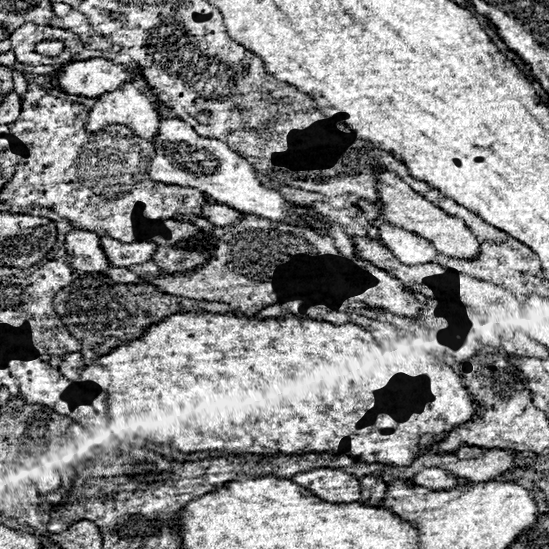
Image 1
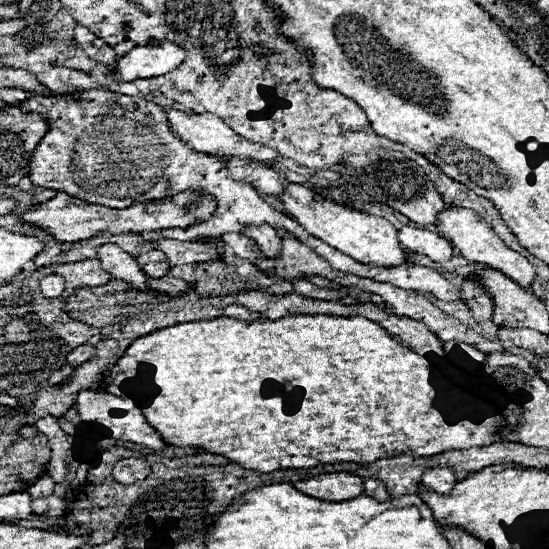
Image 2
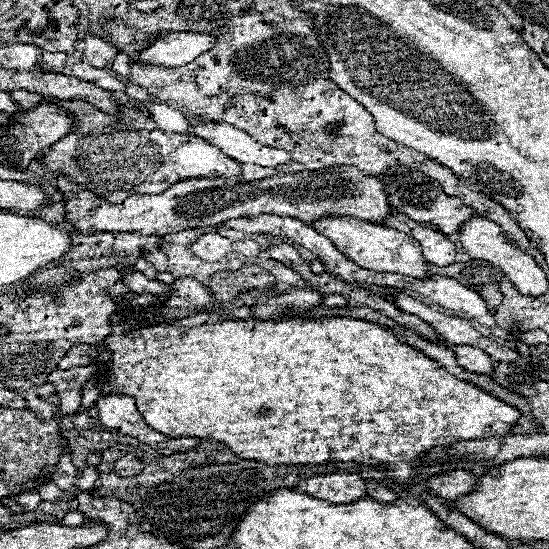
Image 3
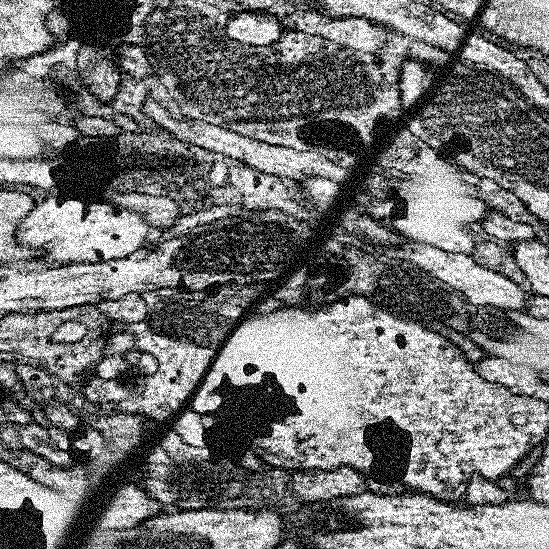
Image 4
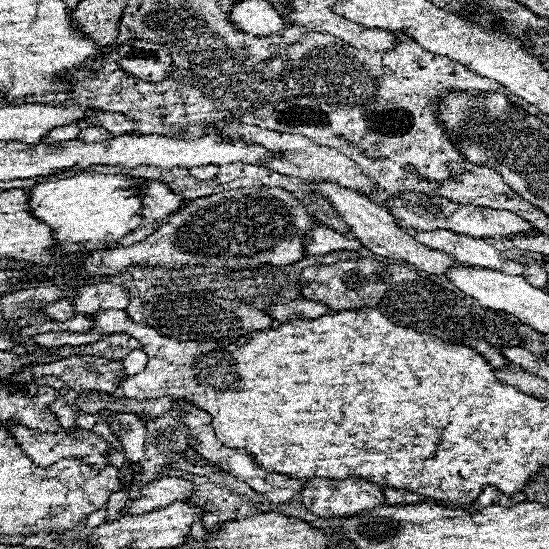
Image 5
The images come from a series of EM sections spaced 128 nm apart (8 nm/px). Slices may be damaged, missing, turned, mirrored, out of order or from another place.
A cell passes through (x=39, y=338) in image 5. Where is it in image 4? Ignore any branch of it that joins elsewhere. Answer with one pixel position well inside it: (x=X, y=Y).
(x=119, y=343)

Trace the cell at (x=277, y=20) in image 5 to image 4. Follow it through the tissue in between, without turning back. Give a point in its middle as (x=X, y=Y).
(x=260, y=29)

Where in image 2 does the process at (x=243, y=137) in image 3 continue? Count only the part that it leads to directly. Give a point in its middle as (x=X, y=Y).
(x=205, y=132)

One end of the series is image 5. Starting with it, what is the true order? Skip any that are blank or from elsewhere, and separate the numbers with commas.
5, 4, 3, 2, 1

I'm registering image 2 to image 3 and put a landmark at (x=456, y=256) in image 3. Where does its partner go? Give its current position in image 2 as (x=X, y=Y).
(x=456, y=256)

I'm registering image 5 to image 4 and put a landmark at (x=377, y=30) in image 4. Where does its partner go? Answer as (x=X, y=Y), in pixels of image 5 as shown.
(x=365, y=22)

